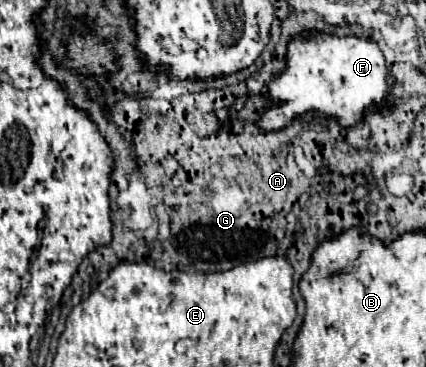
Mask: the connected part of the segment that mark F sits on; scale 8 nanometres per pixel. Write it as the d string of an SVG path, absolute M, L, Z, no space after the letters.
M335 34L297 36L289 44L287 70L269 84L269 96L277 96L285 104L263 112L261 130L279 130L307 110L337 116L341 126L353 126L363 118L363 112L381 108L381 100L389 92L389 82L391 76L387 74L383 54L373 40L355 36L339 38Z

